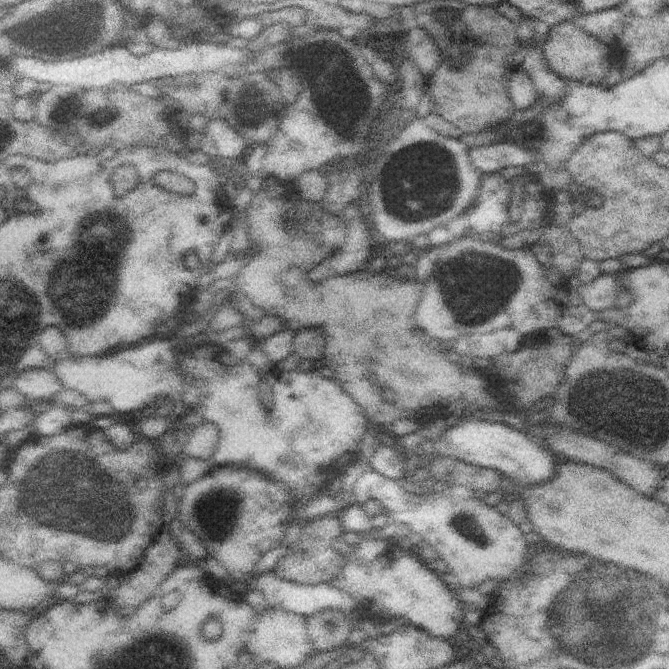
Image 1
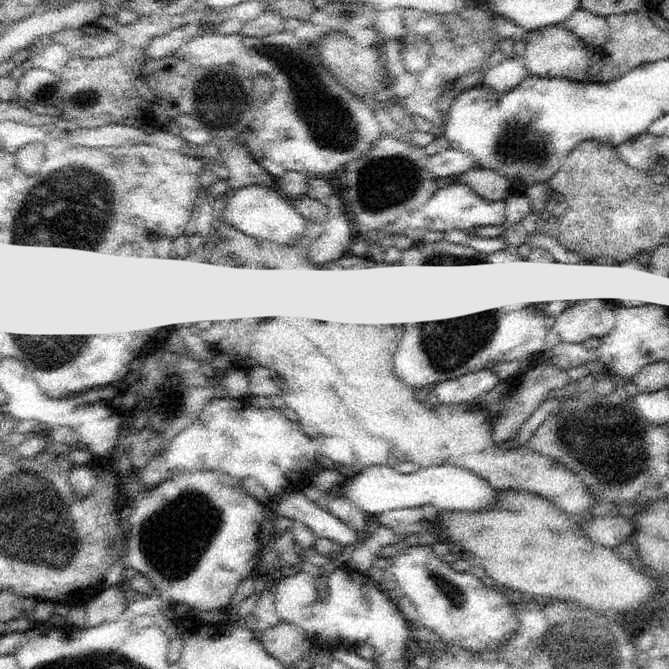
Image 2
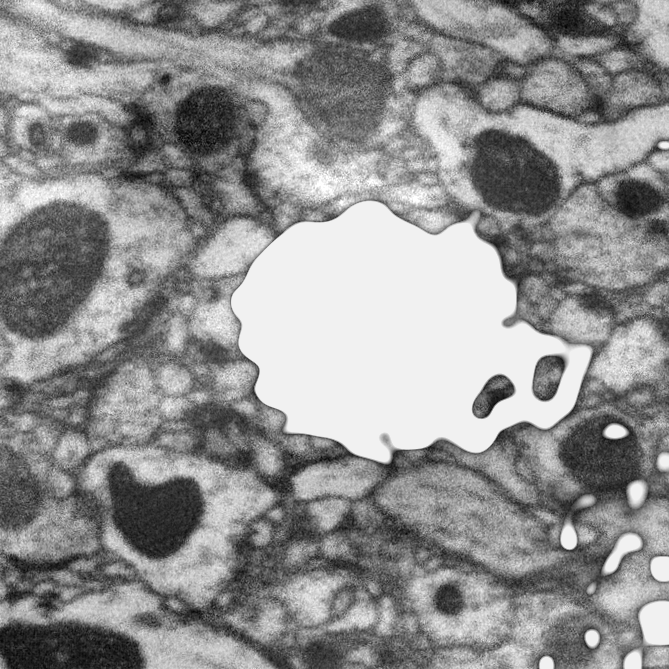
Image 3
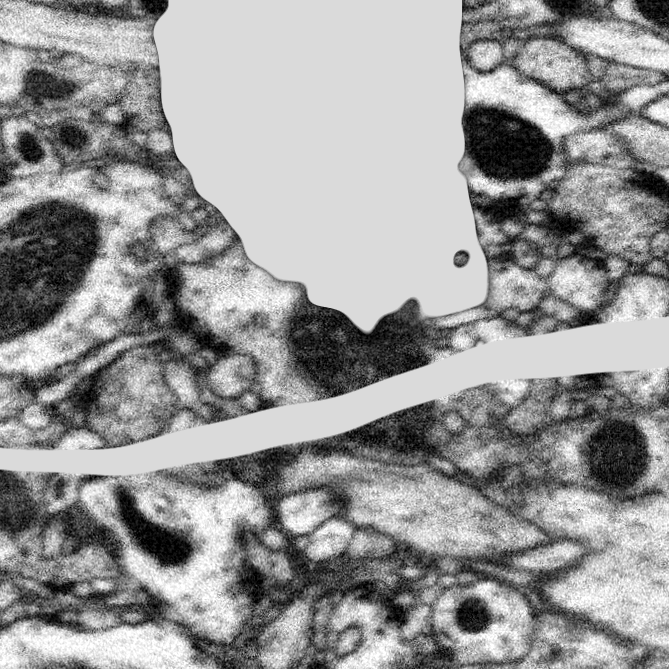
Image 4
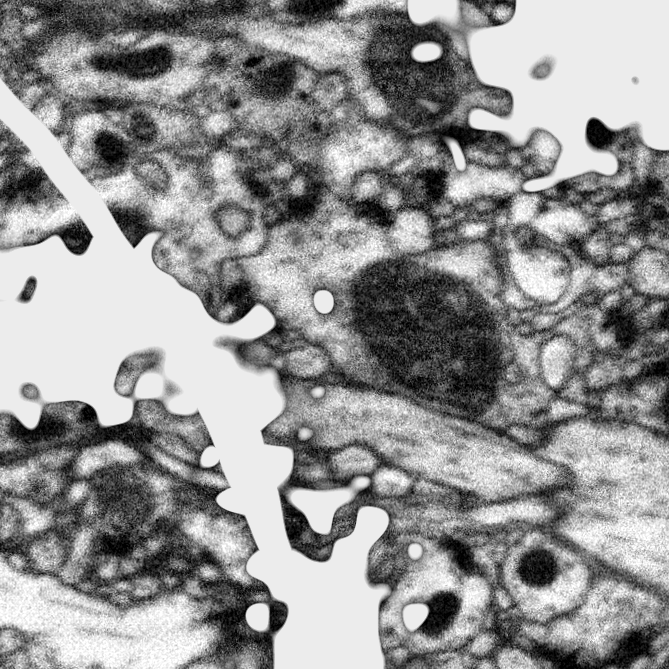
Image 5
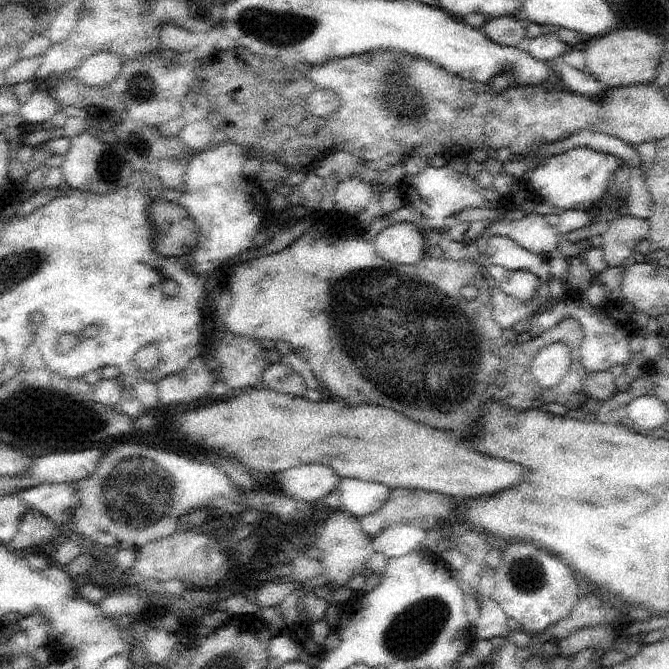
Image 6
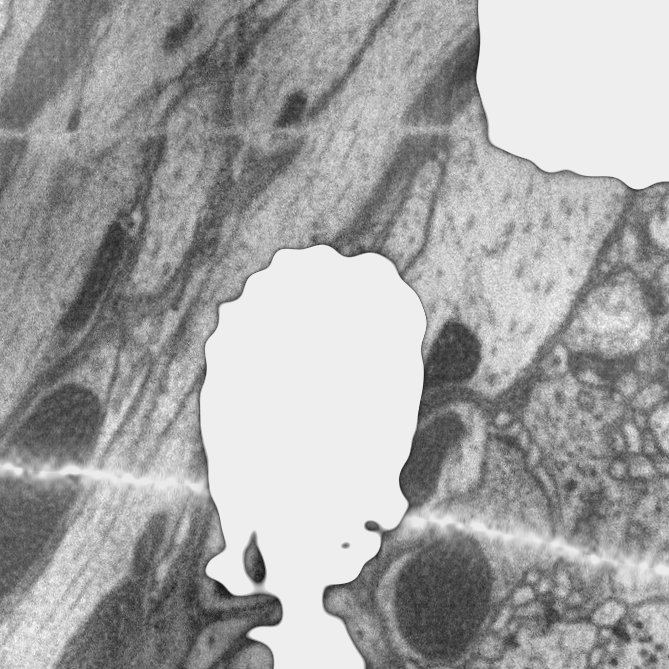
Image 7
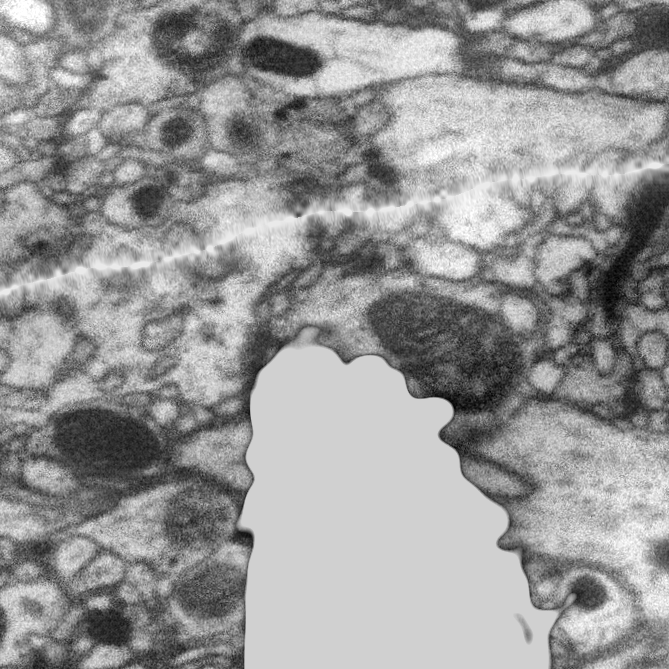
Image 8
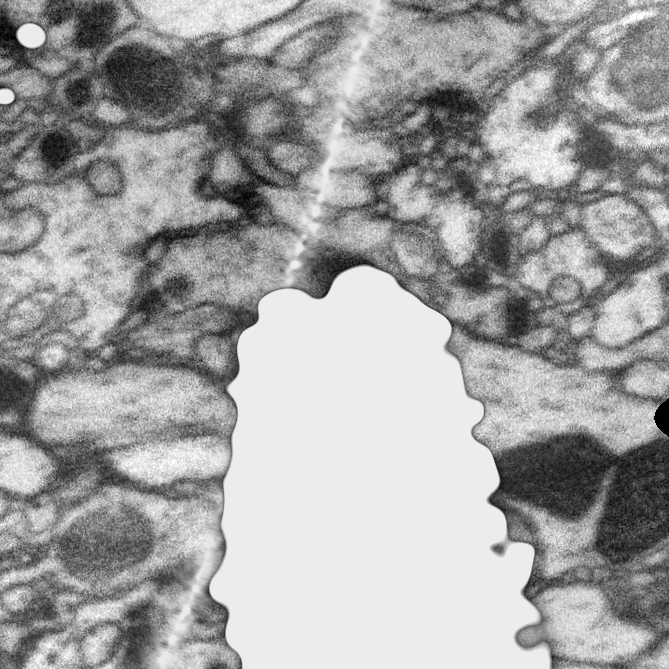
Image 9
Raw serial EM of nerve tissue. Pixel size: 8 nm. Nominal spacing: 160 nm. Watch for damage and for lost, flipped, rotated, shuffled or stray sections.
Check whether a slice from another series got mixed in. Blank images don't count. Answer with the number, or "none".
7

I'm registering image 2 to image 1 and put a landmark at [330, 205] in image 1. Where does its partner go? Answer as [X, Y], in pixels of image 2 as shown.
[302, 199]

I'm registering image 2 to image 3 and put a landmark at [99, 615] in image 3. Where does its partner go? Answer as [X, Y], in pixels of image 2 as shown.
[119, 638]

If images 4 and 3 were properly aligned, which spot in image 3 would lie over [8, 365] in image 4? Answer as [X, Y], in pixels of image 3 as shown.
[11, 365]

